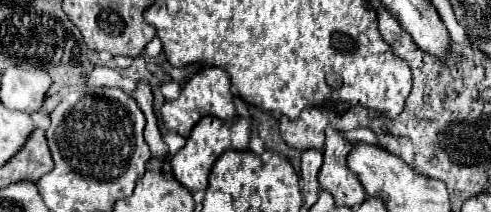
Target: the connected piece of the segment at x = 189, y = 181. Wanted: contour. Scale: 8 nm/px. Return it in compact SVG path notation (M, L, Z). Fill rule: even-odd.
M241 116L231 122L217 120L217 118L201 118L197 128L193 128L193 134L187 138L187 144L169 160L175 180L181 182L189 192L205 190L209 170L217 160L217 156L221 156L221 152L225 150L245 150L249 146L249 136L251 136L251 122Z

